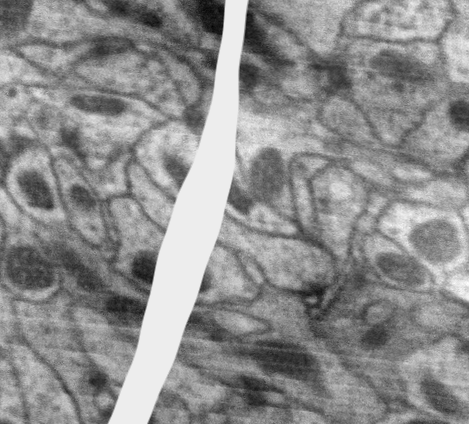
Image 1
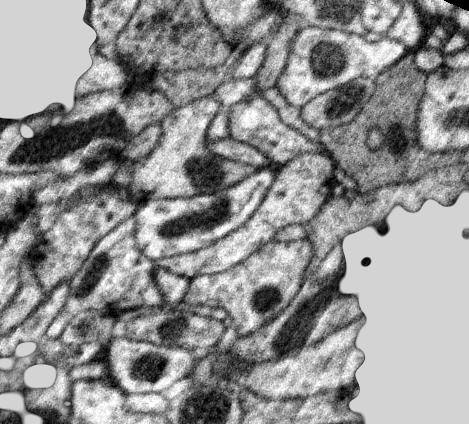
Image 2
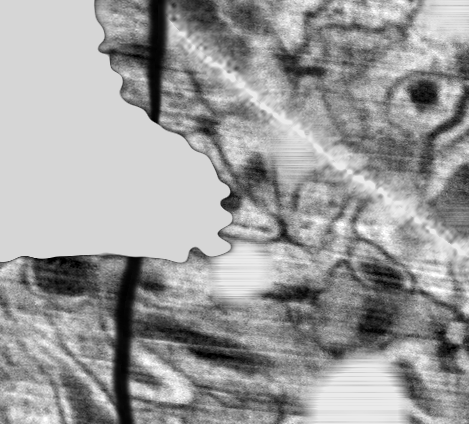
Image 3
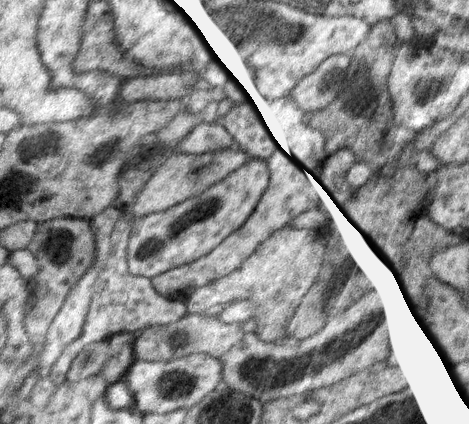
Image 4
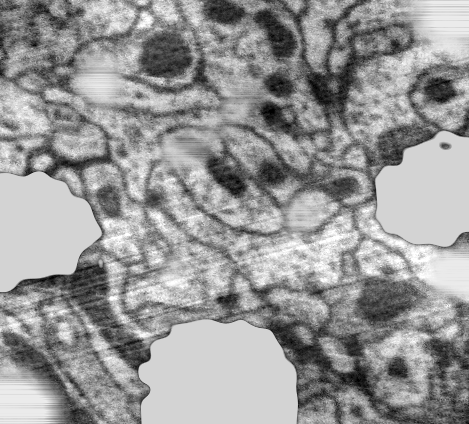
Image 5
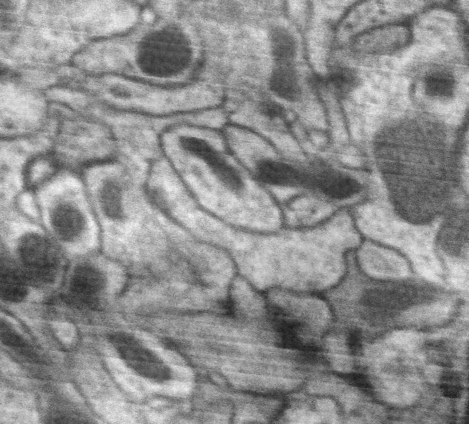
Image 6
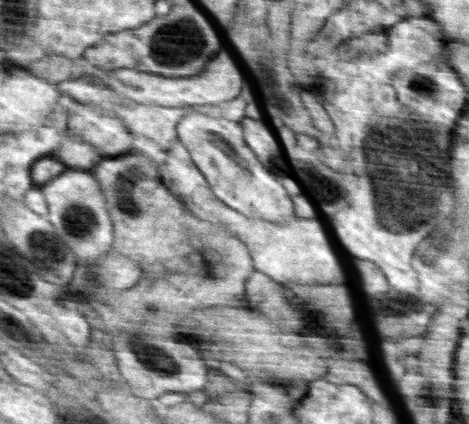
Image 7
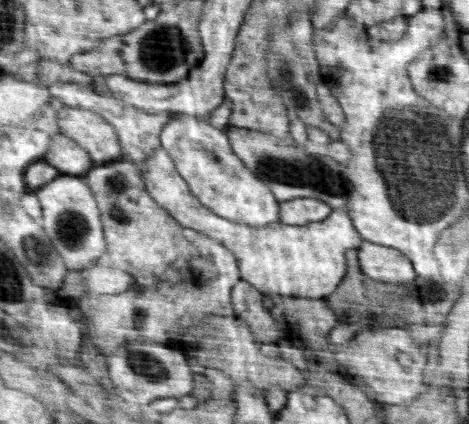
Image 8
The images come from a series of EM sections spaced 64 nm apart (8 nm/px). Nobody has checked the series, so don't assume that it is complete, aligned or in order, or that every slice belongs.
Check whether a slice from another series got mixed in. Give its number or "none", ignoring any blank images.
none

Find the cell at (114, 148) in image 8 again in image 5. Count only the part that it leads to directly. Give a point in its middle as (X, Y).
(82, 146)

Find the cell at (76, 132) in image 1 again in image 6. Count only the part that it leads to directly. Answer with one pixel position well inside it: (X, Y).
(137, 135)

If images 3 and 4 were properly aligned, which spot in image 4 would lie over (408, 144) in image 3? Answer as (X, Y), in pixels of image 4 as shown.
(219, 15)

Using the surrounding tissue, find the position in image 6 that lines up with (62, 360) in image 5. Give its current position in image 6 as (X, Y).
(62, 360)

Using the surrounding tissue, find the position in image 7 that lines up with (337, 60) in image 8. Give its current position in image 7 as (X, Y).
(318, 70)

